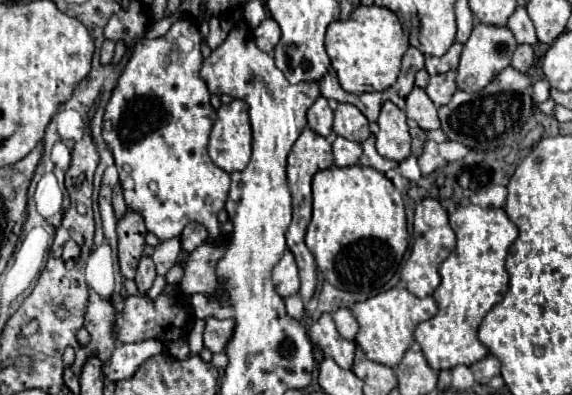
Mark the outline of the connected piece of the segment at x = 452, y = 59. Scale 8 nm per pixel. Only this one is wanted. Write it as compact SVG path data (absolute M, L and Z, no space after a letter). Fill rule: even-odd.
M454 43L448 49L446 55L442 55L442 57L426 57L426 71L430 75L436 75L436 73L446 73L450 69L456 69L458 59L460 59L460 51L462 51L462 45Z

